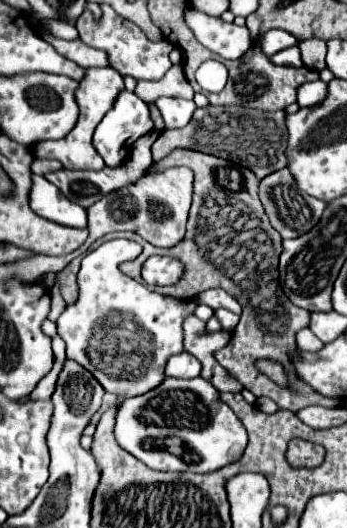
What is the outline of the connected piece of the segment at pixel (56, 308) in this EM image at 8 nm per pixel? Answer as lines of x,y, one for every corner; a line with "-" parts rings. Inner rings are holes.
54,291
50,297
52,297
52,305
50,305
50,315
48,315
48,319
50,319
50,321
56,321
56,319
60,317
60,313
64,311
66,303
64,303
64,299
60,297
58,291

